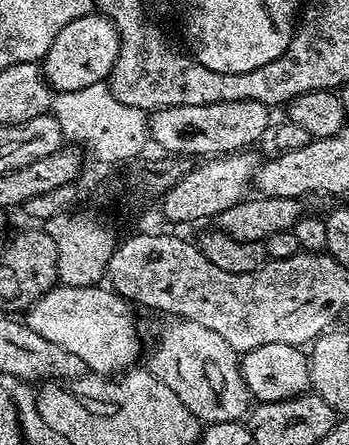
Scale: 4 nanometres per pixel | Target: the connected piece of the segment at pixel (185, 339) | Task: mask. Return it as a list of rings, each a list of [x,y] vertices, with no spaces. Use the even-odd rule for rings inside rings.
[[[175,319],[170,323],[172,325],[167,325],[160,331],[147,361],[145,357],[147,370],[158,381],[165,383],[165,387],[169,387],[169,391],[173,391],[173,395],[177,395],[177,399],[181,399],[181,403],[185,403],[185,407],[193,411],[193,415],[199,422],[212,425],[243,421],[252,408],[253,398],[245,387],[245,379],[239,370],[240,354],[236,353],[233,347],[229,347],[229,343],[225,343],[225,339],[217,335],[217,331],[209,331],[209,327],[201,327],[201,323],[182,319]]]

